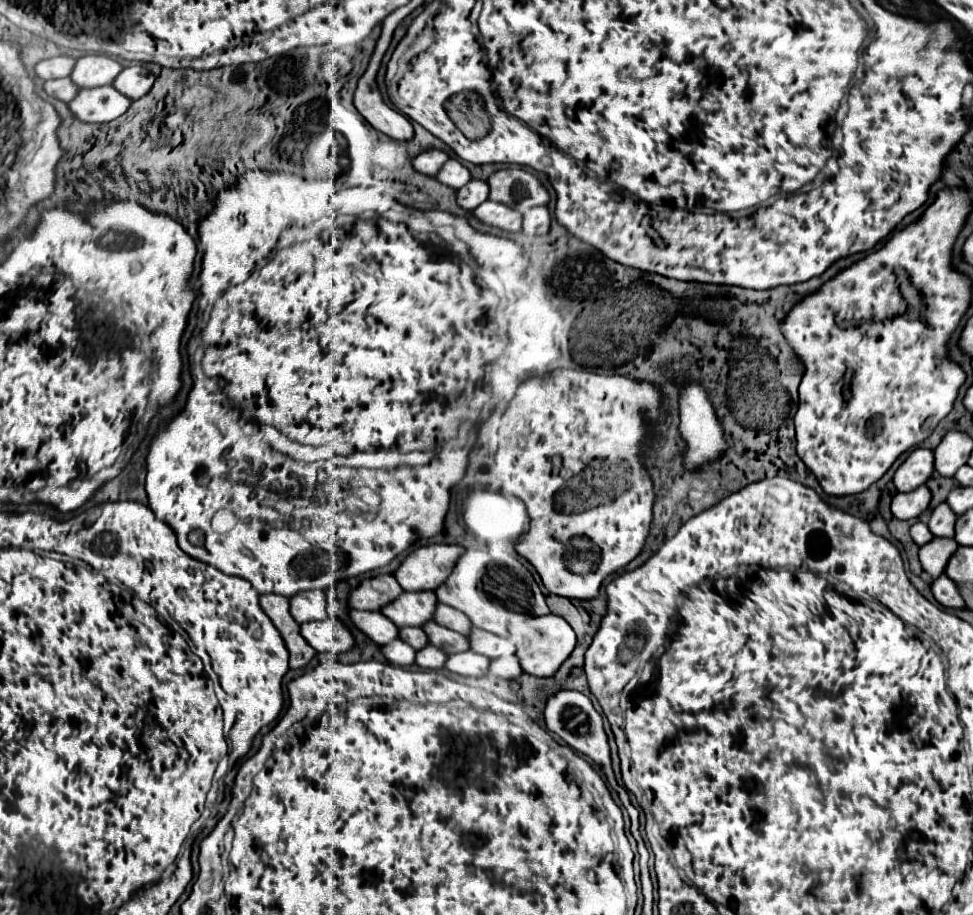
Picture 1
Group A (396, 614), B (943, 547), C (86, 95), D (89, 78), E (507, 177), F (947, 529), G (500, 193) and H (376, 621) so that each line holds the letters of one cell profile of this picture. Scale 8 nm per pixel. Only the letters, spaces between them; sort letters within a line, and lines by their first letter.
A
B
C
D
E G
F
H

